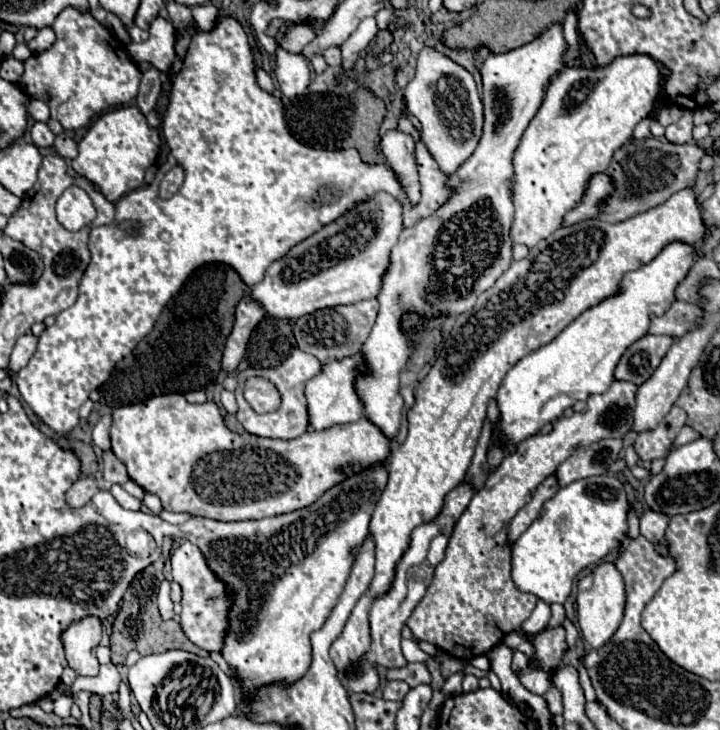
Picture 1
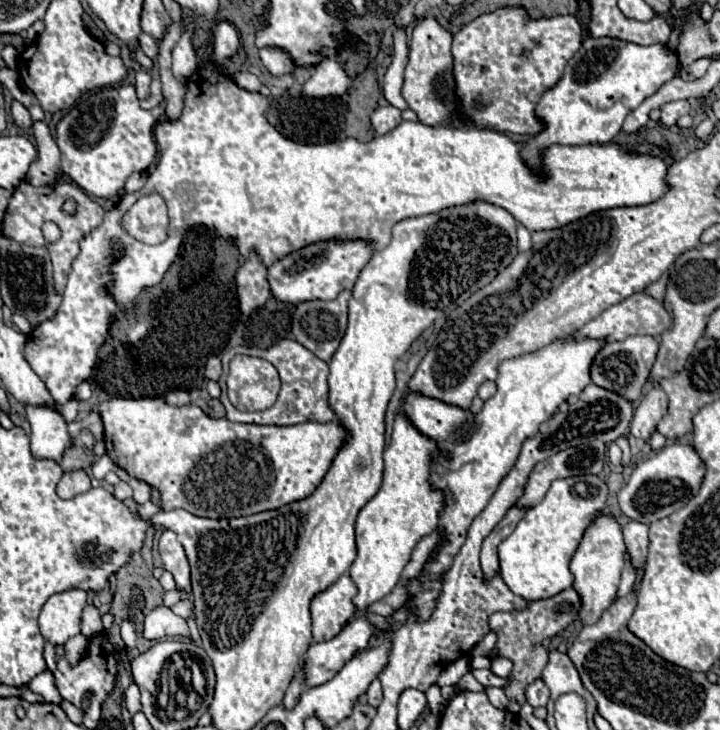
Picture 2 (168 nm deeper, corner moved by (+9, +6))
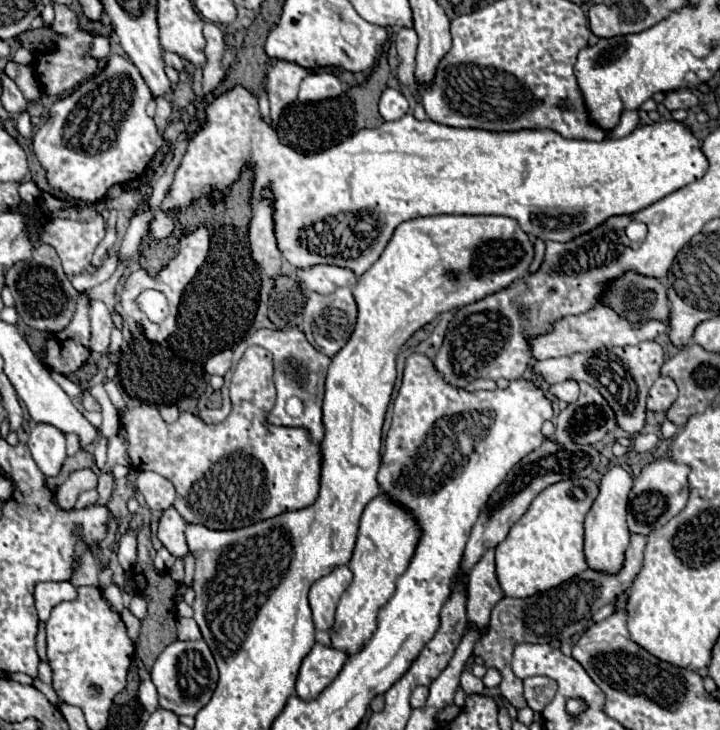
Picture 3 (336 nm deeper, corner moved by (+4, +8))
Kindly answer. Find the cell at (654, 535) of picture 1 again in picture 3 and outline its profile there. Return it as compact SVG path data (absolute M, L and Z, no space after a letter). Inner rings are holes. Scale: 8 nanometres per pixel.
M632 533L630 551L626 551L626 563L620 575L598 575L596 571L586 569L584 573L576 575L574 579L546 593L538 593L526 599L502 597L496 603L496 607L492 609L492 617L490 617L490 631L480 637L480 641L474 647L474 653L484 659L486 667L494 667L502 673L500 693L514 709L522 709L528 705L522 695L522 681L512 673L512 667L510 667L514 647L518 643L552 643L560 639L560 633L568 633L568 637L572 637L574 633L586 631L592 623L594 611L598 611L602 605L606 605L608 601L616 599L620 593L630 589L632 581L642 569L644 549L646 549L646 537Z

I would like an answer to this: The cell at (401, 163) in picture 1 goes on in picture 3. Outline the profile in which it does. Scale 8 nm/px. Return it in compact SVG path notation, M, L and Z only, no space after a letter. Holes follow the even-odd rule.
M386 89L380 99L380 115L384 121L398 121L408 113L406 97L396 89Z

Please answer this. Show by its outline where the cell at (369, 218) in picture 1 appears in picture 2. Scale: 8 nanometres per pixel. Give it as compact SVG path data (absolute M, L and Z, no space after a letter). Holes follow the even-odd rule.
M325 241L313 243L287 255L269 267L271 293L285 303L301 303L313 299L335 299L343 289L353 289L361 269L371 259L373 247L367 241Z

